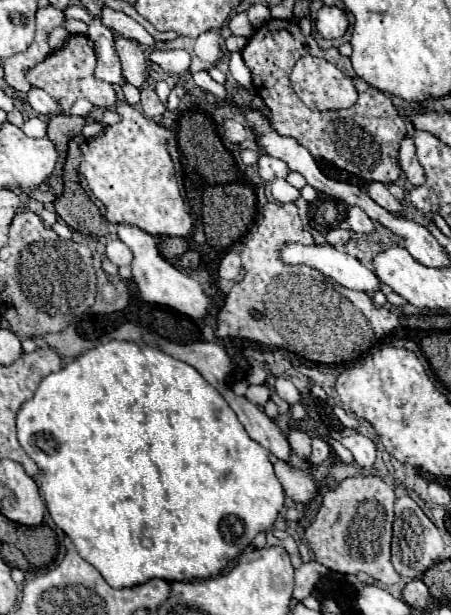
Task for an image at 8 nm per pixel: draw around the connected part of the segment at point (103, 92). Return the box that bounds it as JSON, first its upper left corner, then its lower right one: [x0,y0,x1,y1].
[26,35,118,109]

